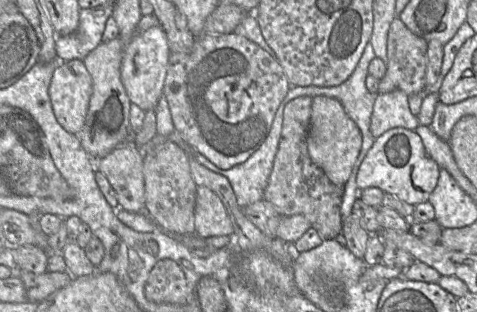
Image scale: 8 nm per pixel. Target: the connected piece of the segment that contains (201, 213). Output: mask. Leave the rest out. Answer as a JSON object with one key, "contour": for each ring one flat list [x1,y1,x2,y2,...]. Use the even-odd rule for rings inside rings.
{"contour":[[197,186,194,213,195,234,202,238,233,235,228,213,218,195,205,186]]}

